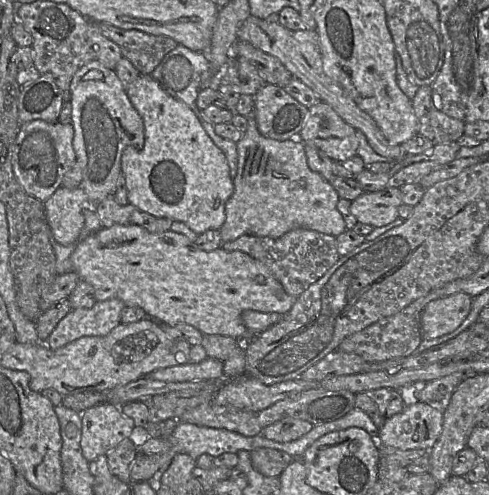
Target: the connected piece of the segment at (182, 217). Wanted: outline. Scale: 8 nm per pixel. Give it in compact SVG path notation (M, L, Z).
M140 75L136 80L126 85L126 92L131 103L143 119L145 137L144 147L142 150L137 150L133 146L127 146L123 150L121 156L121 170L122 176L126 180L129 204L136 206L141 211L153 216L166 217L172 219L173 221L183 222L198 235L203 234L207 230L211 229L220 230L226 219L225 204L234 192L234 182L230 176L230 168L223 151L215 145L213 140L207 134L204 127L202 126L200 119L194 113L194 111L184 102L169 95L162 88L159 82L155 80L151 75Z

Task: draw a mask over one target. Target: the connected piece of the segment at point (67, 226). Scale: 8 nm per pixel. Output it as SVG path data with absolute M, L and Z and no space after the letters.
M60 187L44 201L45 215L53 239L61 245L75 245L85 224L84 209L90 204L82 188Z

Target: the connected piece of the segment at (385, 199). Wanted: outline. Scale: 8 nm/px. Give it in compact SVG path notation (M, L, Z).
M387 188L377 192L365 192L351 202L350 212L358 223L374 228L383 227L399 218L398 208L402 205L402 195L399 188Z

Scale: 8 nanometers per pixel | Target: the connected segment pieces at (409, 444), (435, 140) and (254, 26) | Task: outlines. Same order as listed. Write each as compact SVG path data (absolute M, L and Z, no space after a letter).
M426 403L406 405L378 429L379 445L400 450L430 450L442 431L444 410Z
M431 85L419 87L412 99L419 120L418 135L429 139L434 146L457 141L464 135L465 123L437 110L433 104Z
M278 14L267 19L250 15L238 31L238 38L248 42L266 54L276 57L285 68L308 86L321 100L328 104L347 124L365 134L373 150L390 162L399 161L404 155L400 146L388 143L380 128L366 112L361 110L348 93L323 70L320 38L316 30L291 31L277 22Z

